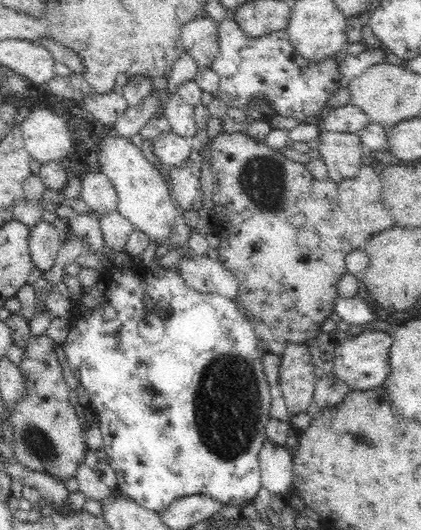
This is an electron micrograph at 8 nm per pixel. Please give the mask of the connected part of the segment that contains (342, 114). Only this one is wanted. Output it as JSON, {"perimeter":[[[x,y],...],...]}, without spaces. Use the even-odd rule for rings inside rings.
{"perimeter":[[[346,104],[329,111],[328,118],[322,121],[320,128],[328,128],[330,131],[358,134],[366,125],[369,117],[358,107]]]}

